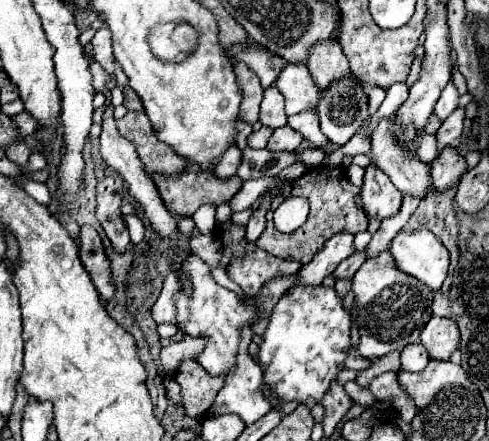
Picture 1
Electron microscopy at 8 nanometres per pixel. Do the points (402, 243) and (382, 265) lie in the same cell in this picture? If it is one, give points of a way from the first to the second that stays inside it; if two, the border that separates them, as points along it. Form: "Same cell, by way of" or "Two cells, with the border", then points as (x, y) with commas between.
Two cells, with the border (389, 249), (393, 262), (397, 265), (398, 269), (401, 269), (405, 274), (414, 276), (435, 292)

